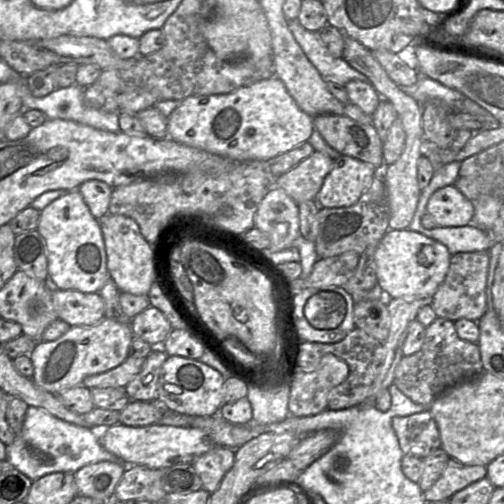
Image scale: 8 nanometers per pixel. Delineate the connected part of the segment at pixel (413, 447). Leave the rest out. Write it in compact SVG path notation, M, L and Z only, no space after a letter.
M429 409L410 416L394 417L392 426L403 455L423 459L441 447L440 432Z

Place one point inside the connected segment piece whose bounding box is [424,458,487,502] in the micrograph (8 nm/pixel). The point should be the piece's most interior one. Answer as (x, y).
(456, 476)

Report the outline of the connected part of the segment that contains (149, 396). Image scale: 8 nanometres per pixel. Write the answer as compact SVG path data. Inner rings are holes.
M161 347L154 348L146 357L141 371L125 386L130 400L155 402L162 365L168 355Z

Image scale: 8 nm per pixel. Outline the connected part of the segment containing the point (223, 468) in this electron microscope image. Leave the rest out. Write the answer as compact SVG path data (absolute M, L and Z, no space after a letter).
M215 446L191 464L202 481L202 488L213 493L234 464L235 450Z

